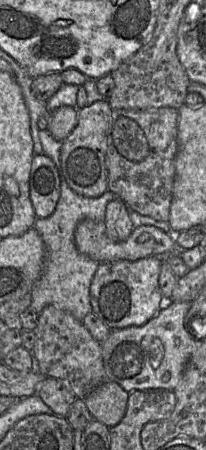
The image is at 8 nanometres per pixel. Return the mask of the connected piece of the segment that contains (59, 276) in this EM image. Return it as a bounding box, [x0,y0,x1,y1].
[29,130,117,322]

